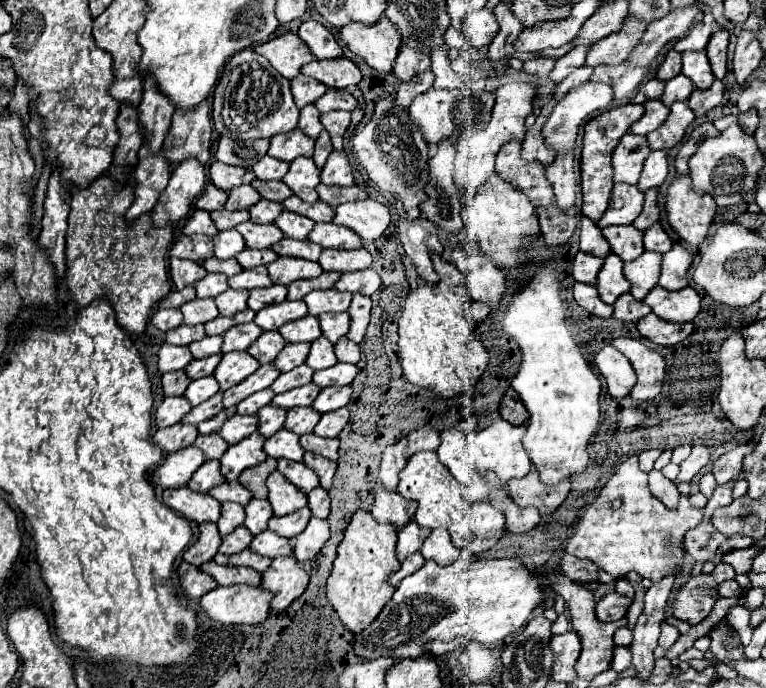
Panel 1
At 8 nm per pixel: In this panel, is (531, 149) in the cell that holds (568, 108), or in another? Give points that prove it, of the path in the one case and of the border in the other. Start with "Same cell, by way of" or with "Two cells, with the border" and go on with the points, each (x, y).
Two cells, with the border (557, 101), (542, 130), (546, 144), (551, 149), (554, 149), (557, 154)

